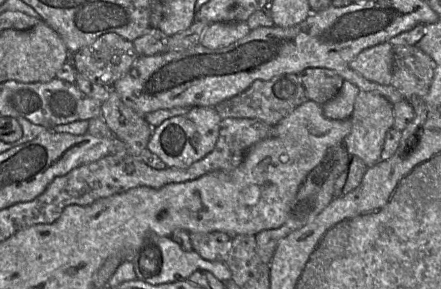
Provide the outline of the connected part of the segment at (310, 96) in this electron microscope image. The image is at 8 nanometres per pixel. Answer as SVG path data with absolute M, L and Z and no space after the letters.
M306 68L298 75L307 99L321 105L338 93L344 81L338 73L327 68Z

